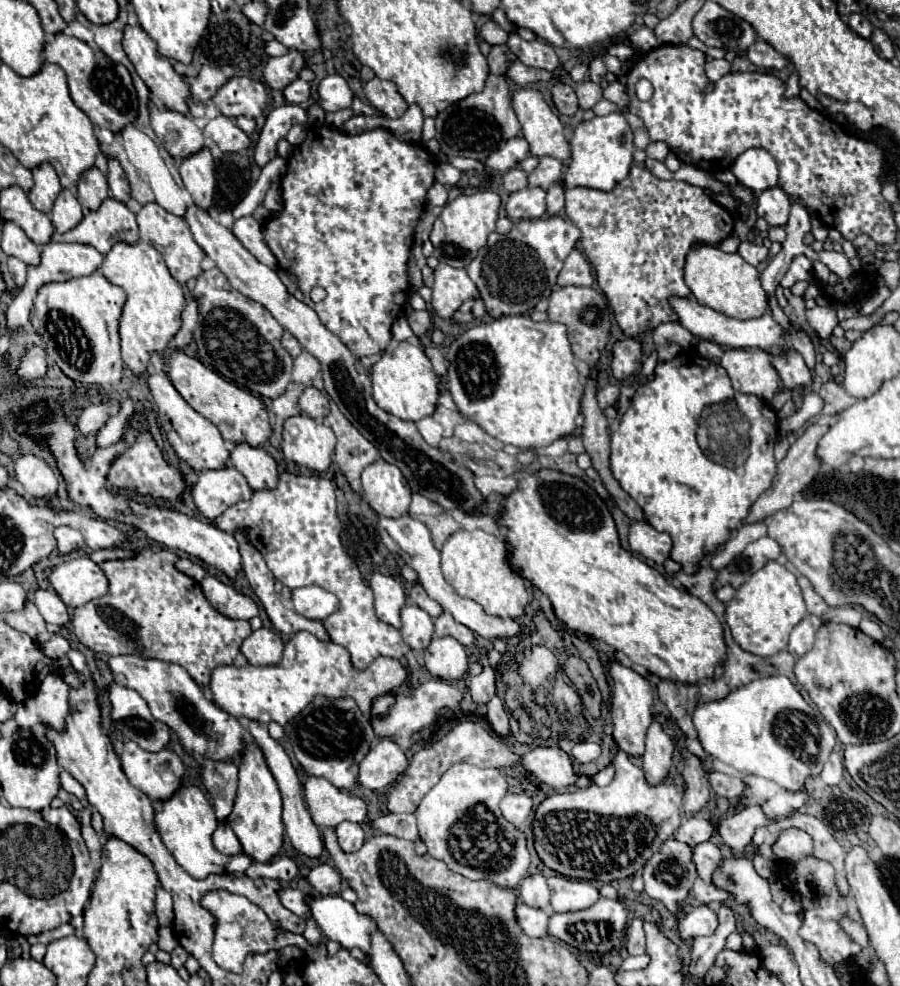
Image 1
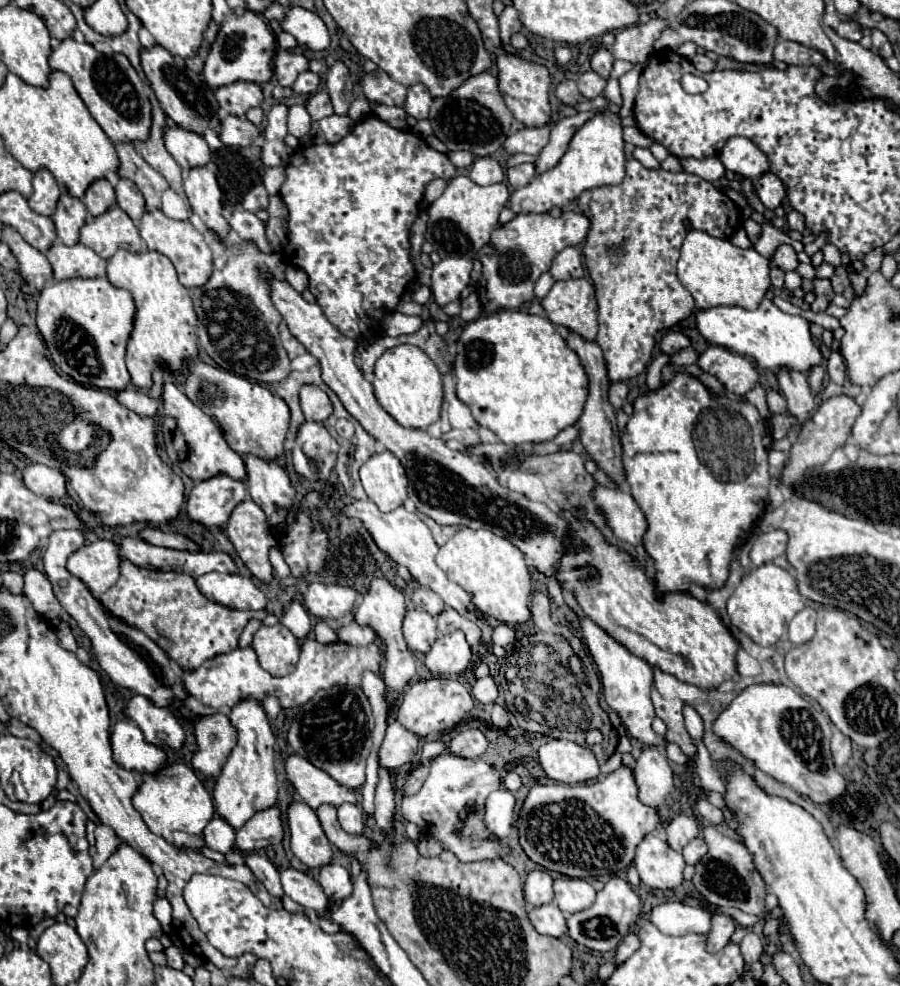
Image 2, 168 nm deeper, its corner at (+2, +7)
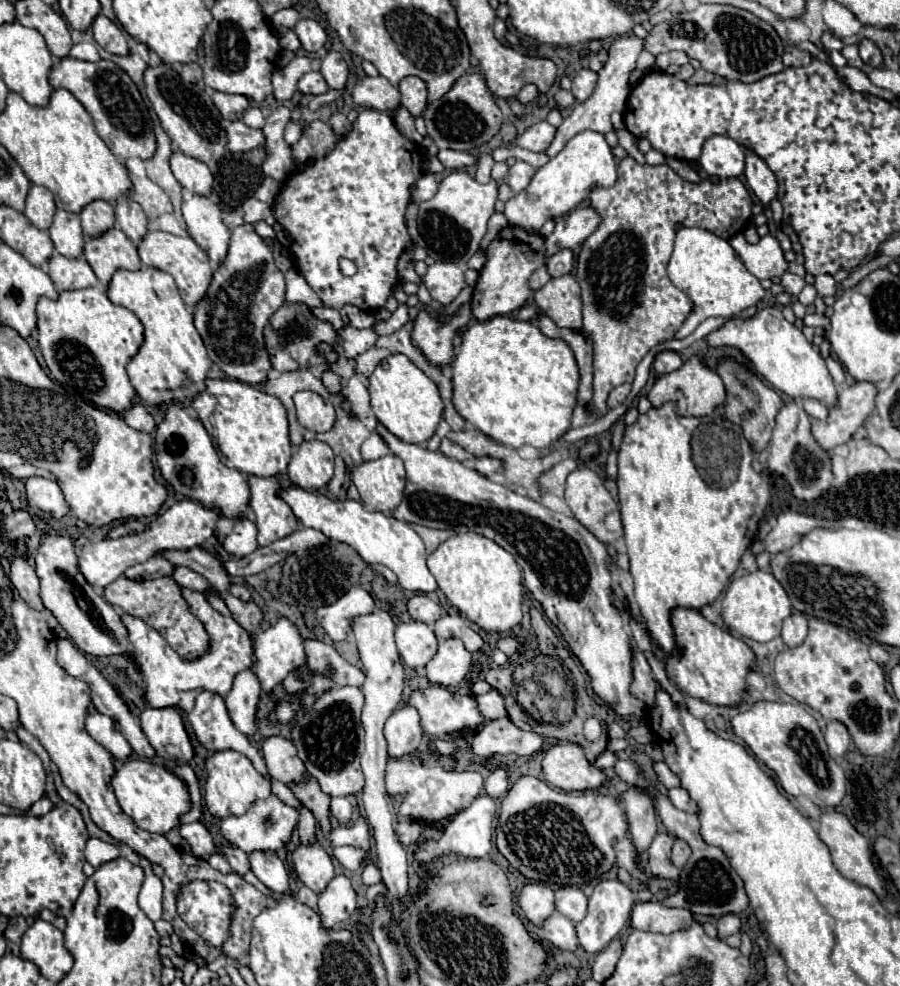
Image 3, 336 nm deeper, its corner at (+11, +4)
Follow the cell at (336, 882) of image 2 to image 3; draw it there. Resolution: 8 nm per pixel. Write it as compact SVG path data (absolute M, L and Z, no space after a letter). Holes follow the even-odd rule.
M336 876L334 882L330 882L330 886L318 896L318 908L322 926L326 928L334 928L348 920L358 908L352 882L346 876Z

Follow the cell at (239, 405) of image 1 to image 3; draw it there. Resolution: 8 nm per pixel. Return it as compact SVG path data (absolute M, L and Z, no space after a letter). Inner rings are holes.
M206 380L206 390L190 404L212 440L218 444L222 464L242 474L272 478L286 472L292 458L286 408L276 396L270 396L238 380Z

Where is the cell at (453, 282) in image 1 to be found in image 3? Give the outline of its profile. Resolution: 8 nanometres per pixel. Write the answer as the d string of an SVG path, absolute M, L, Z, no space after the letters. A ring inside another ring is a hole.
M436 262L428 266L422 282L426 284L430 296L440 304L450 304L466 286L462 270L452 262Z

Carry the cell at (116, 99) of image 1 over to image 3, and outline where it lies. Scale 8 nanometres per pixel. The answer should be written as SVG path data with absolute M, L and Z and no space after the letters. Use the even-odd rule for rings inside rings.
M62 58L50 70L50 86L66 88L90 112L96 132L118 160L124 162L134 156L148 160L154 156L156 136L154 126L148 124L148 108L132 78L124 70L120 70L112 60L100 60L92 64L76 58Z

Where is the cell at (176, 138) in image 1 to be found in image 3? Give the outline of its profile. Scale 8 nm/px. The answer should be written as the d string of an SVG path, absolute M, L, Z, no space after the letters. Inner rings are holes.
M174 152L170 166L182 188L198 196L212 196L214 176L204 162L198 162L196 158L190 158L182 152Z

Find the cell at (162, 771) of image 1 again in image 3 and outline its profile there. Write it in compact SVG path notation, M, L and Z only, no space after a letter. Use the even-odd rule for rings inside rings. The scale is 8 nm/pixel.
M90 710L86 716L86 732L98 742L102 744L114 758L118 760L126 760L128 756L132 756L130 744L126 742L126 738L116 730L114 720L106 714L100 714L96 710Z

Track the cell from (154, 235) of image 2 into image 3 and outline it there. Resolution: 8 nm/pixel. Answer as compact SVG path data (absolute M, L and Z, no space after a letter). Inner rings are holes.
M160 230L148 232L146 238L142 242L138 242L138 254L140 254L140 260L144 262L144 266L168 272L176 280L180 296L188 308L194 308L204 298L204 294L210 286L214 268L212 268L210 260L206 258L206 252L192 238L180 238L180 236L172 236L168 232L160 232Z

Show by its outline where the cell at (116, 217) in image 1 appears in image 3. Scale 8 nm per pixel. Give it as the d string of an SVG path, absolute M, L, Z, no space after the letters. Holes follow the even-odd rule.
M112 228L98 238L88 238L84 244L84 258L104 286L108 286L116 270L124 268L134 272L142 268L136 244L130 242L118 228Z

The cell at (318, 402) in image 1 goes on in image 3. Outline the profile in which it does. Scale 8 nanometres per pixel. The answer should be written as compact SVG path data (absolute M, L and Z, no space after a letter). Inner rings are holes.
M308 390L298 392L294 396L294 404L296 404L298 422L312 432L328 432L336 422L334 406L324 402L322 396L316 392Z

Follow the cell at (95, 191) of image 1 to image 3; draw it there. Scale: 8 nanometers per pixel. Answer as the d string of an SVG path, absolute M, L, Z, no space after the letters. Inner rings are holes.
M96 200L90 202L82 212L80 212L80 220L82 220L82 230L88 238L98 238L102 236L106 230L114 228L114 206L104 202L104 200Z

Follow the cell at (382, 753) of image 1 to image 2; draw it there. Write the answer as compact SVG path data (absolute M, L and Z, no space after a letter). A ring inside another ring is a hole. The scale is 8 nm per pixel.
M391 721L385 739L377 751L379 767L393 771L401 765L407 765L411 763L415 751L417 751L417 735L411 735L407 729L401 727L401 723Z

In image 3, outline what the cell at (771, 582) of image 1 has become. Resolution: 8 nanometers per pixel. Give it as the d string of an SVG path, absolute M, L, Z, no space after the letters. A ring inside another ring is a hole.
M756 570L752 574L732 580L722 600L724 624L730 630L738 632L740 636L752 638L756 642L770 642L772 638L780 636L782 622L790 614L792 614L792 606L790 606L788 594L784 592L782 584L770 572L764 572L764 570Z

